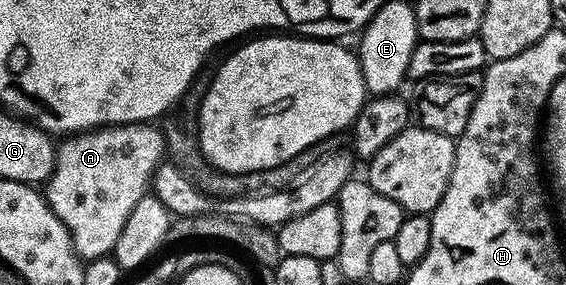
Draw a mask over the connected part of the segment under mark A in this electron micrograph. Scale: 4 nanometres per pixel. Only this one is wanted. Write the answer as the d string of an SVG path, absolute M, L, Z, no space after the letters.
M134 123L132 125L106 125L99 129L90 129L66 136L65 142L56 146L57 162L53 168L53 173L49 180L43 186L43 196L45 202L51 207L51 211L55 211L55 215L61 218L61 222L67 227L67 231L73 240L73 250L77 252L77 256L81 258L82 262L88 263L91 261L98 261L100 257L109 257L113 249L117 245L119 235L123 231L123 227L127 223L127 219L131 215L131 211L135 211L135 207L139 203L139 199L143 199L150 192L151 182L153 180L154 172L160 168L165 157L165 137L156 129L156 124L153 123Z

